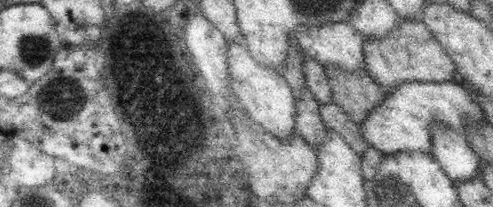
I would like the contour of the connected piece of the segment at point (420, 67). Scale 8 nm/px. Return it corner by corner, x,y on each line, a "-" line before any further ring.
400,19
400,23
384,39
362,39
364,61
372,79
388,89
398,89
410,83
450,83
456,79
454,59
444,51
428,25
418,19

